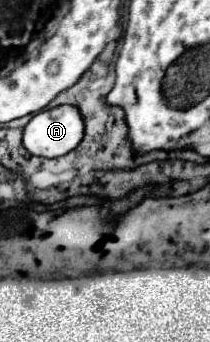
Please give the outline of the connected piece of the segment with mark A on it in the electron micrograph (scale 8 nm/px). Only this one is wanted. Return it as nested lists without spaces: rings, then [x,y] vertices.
[[[73,105],[45,109],[25,125],[23,147],[31,155],[61,157],[83,139],[83,119]]]

